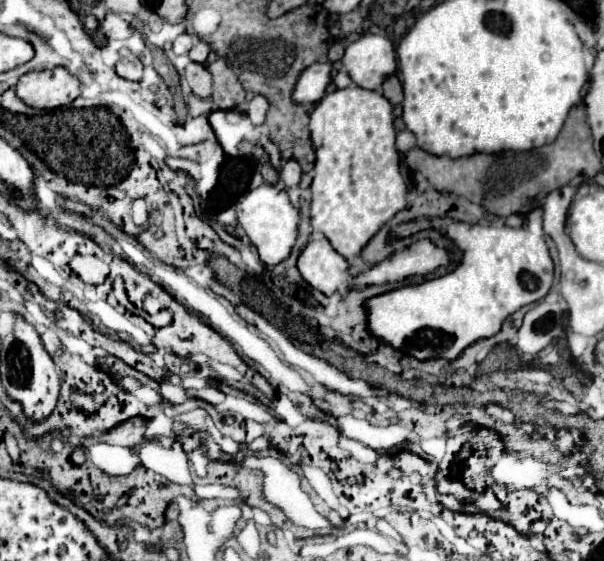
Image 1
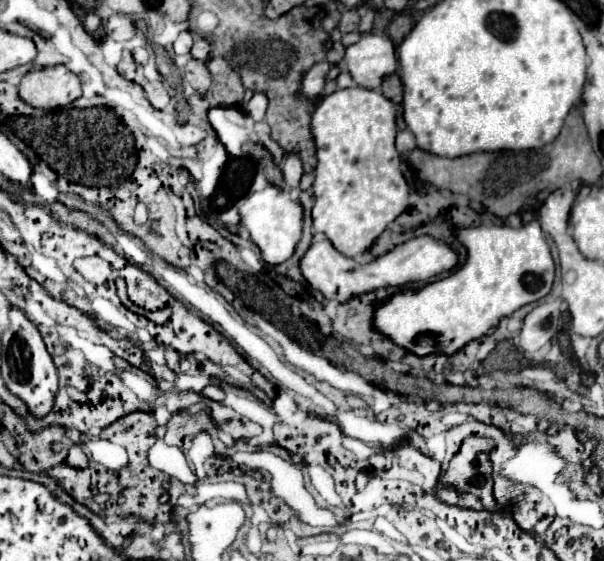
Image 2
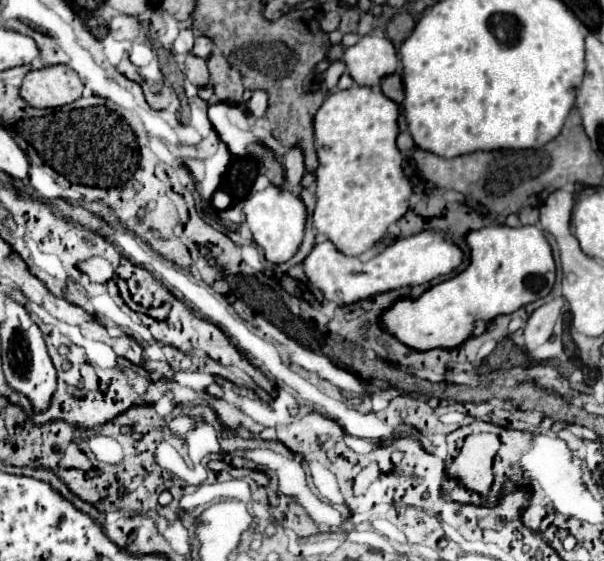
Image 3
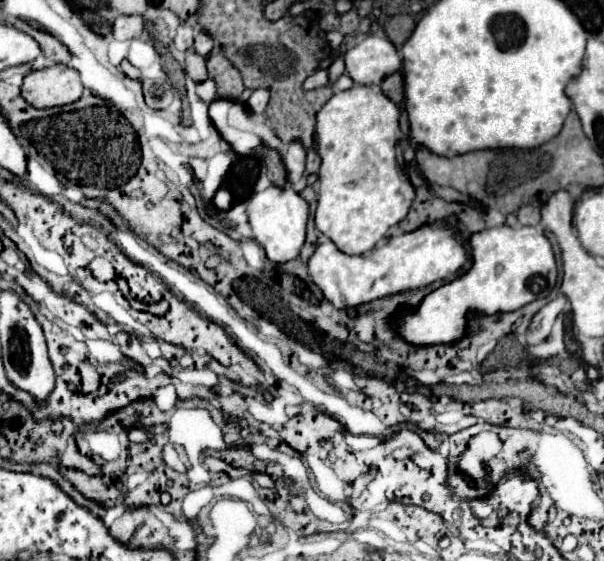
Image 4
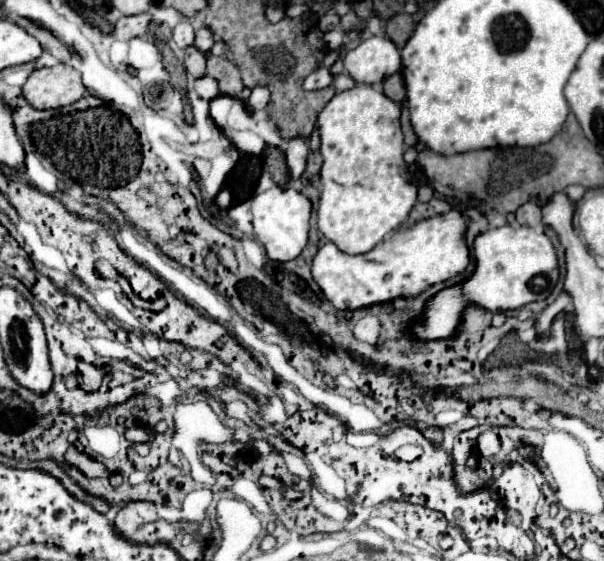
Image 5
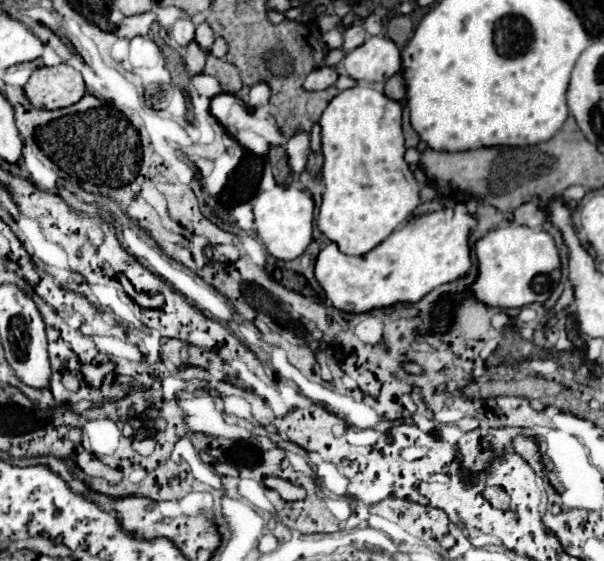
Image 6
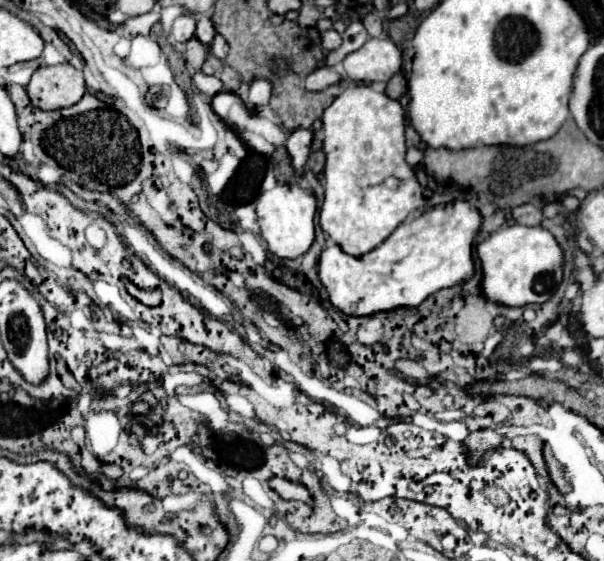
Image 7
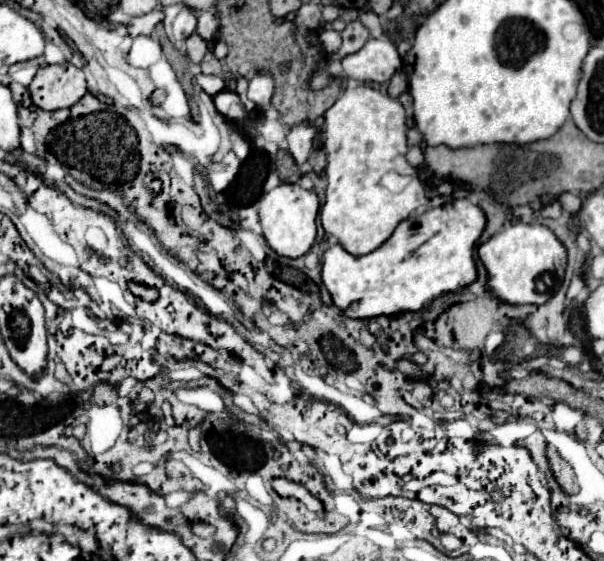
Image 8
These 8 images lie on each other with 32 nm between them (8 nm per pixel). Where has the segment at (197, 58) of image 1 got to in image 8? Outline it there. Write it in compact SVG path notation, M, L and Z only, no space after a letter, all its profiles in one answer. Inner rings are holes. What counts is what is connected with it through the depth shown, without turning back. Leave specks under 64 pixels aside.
M202 12L200 18L198 18L196 34L198 34L202 40L212 42L212 38L216 36L216 32L218 32L218 22L216 22L214 12Z

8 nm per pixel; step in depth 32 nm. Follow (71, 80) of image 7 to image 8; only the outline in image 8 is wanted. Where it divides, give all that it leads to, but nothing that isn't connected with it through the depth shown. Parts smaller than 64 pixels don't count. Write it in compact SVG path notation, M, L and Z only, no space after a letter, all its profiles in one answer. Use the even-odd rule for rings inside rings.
M70 62L42 66L28 86L32 102L42 110L70 108L86 94L84 72Z

